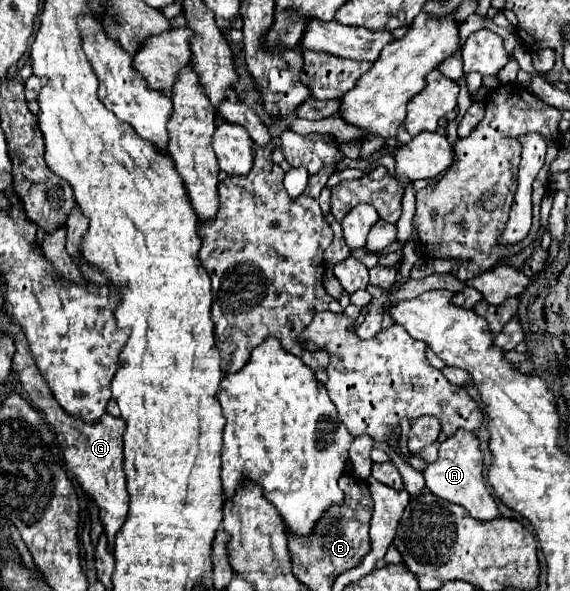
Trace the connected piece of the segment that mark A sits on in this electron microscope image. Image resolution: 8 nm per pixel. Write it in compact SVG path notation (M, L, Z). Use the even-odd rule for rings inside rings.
M458 429L454 435L450 435L444 443L440 443L440 451L438 451L438 459L434 463L430 463L424 471L424 481L426 487L456 505L462 505L468 509L468 513L478 519L478 521L490 521L498 515L498 507L494 497L490 495L484 477L482 477L482 455L478 449L478 439L474 433Z

